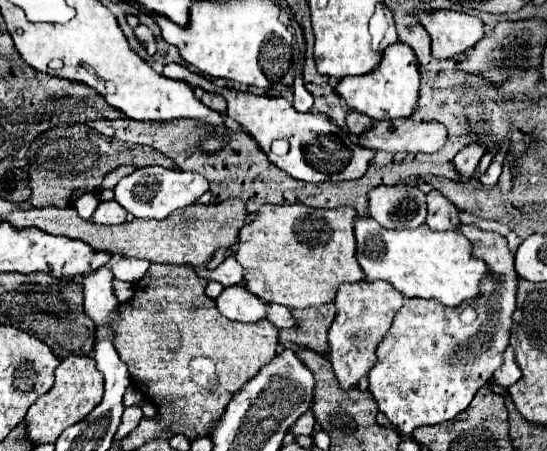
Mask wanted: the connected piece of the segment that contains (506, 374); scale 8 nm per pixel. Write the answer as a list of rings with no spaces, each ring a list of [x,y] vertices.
[[[506,350],[506,354],[504,354],[504,364],[496,370],[494,382],[496,382],[498,386],[502,386],[502,388],[508,388],[508,386],[512,386],[514,382],[518,382],[520,376],[522,376],[522,372],[520,372],[520,368],[518,368],[516,362],[514,362],[514,350]]]

